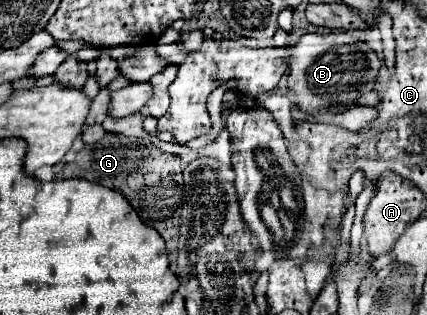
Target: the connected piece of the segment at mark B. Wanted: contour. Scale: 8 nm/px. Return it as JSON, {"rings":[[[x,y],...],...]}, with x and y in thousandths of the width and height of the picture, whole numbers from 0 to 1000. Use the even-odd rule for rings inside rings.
{"rings":[[[712,108],[693,146],[679,152],[576,152],[506,140],[492,121],[478,127],[468,159],[440,165],[417,216],[417,248],[398,273],[403,330],[393,356],[370,375],[365,413],[398,419],[417,451],[440,451],[492,419],[492,368],[482,349],[487,305],[506,286],[506,267],[557,254],[553,286],[600,311],[604,292],[632,292],[656,248],[674,229],[674,298],[707,356],[763,349],[778,324],[820,337],[843,286],[857,279],[890,229],[895,190],[862,152],[857,133],[829,133],[810,146],[768,146],[749,108]]]}

